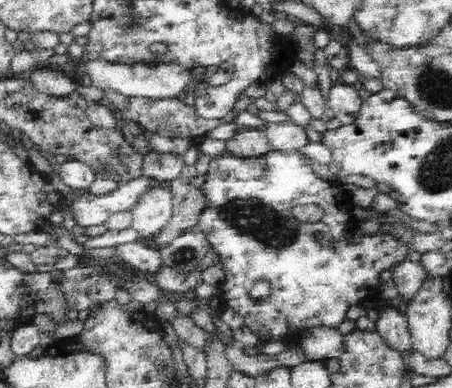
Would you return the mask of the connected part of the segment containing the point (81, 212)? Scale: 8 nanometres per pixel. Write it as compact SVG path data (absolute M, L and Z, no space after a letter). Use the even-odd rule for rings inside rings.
M142 176L126 183L119 182L110 194L84 196L72 200L70 210L76 224L84 228L102 225L116 213L132 212L152 189L163 188L160 180Z

